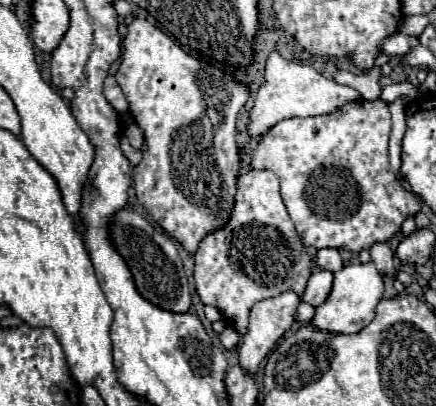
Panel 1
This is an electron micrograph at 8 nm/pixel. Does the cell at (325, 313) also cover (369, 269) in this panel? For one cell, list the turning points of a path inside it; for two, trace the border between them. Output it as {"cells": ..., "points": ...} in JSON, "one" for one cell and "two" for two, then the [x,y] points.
{"cells":"one","points":[[333,301]]}

